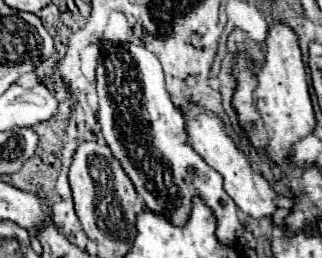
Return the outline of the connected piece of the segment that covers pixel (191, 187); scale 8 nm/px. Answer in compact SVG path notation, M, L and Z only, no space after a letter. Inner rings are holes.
M106 44L98 56L96 88L100 98L98 120L102 136L134 182L144 206L166 214L170 222L186 222L190 198L198 194L214 214L218 214L218 240L236 242L244 232L238 208L222 188L222 176L188 146L184 118L164 88L164 74L158 58L136 44L126 44L124 58L124 44Z

